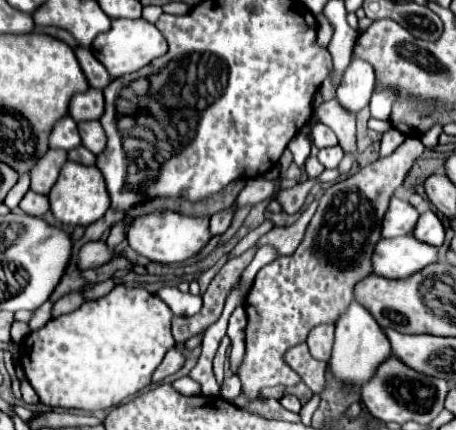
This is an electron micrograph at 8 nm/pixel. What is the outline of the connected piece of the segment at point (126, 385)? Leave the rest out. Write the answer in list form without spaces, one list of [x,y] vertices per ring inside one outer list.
[[[117,284],[107,296],[85,302],[79,310],[51,318],[43,328],[29,332],[21,342],[19,362],[25,368],[27,380],[39,394],[39,400],[47,406],[85,412],[113,408],[151,384],[153,370],[161,364],[165,352],[175,344],[171,336],[171,316],[173,312],[169,306],[155,294],[149,294],[143,288],[127,288]]]

